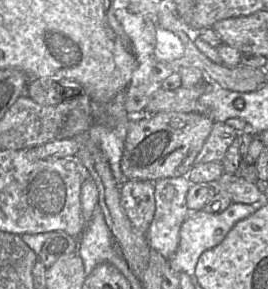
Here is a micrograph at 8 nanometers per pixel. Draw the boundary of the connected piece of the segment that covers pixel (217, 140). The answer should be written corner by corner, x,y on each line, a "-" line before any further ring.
214,122
209,136
194,161
194,165
222,162
227,149
238,134
239,132
232,127
222,122

